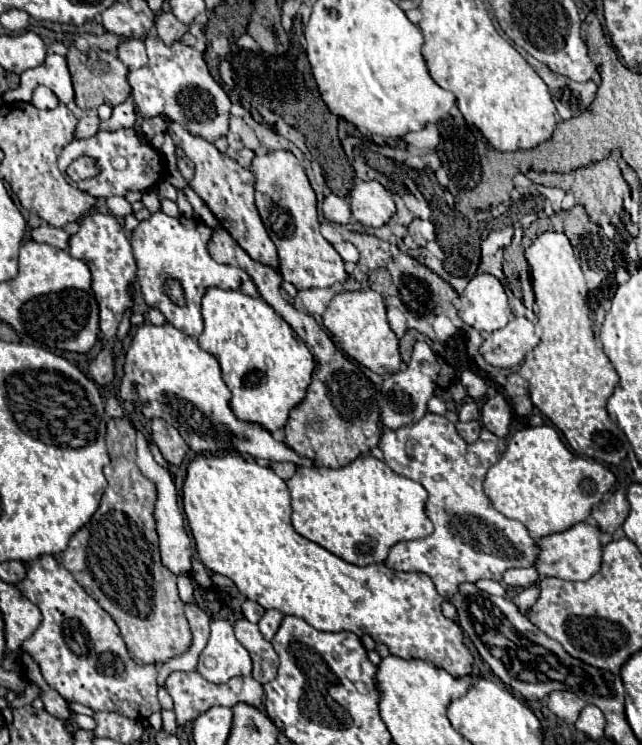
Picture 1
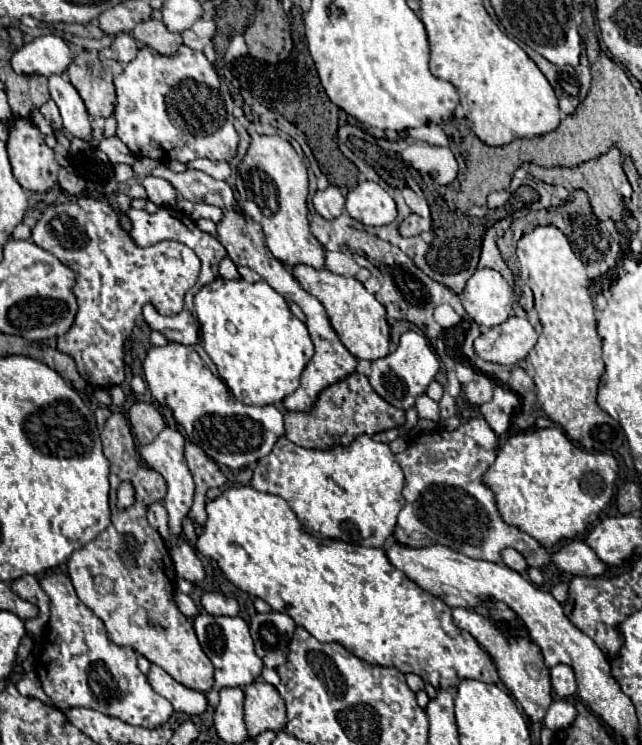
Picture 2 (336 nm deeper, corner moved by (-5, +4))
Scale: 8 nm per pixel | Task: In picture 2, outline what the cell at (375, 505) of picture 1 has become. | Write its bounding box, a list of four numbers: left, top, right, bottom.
[250,435,404,547]

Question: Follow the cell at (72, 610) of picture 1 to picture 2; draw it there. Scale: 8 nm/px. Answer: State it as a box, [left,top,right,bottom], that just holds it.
[36,575,174,729]

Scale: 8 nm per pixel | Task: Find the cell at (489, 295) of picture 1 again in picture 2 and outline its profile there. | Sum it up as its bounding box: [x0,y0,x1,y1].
[462,269,512,327]

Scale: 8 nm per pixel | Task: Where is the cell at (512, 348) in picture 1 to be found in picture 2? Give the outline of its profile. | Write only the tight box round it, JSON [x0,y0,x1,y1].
[474,317,538,365]

